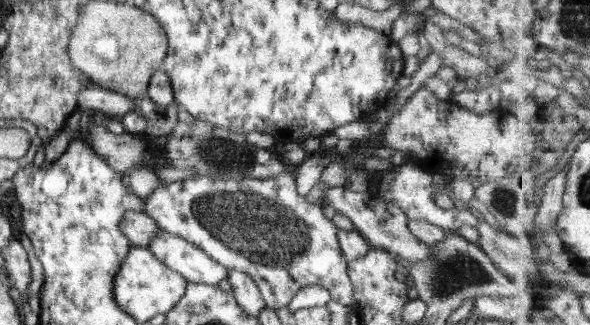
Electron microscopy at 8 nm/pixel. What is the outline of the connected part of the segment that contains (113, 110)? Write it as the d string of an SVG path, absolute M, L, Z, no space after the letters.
M82 87L78 93L78 109L100 110L110 115L124 116L135 108L135 101L128 96L102 87Z

